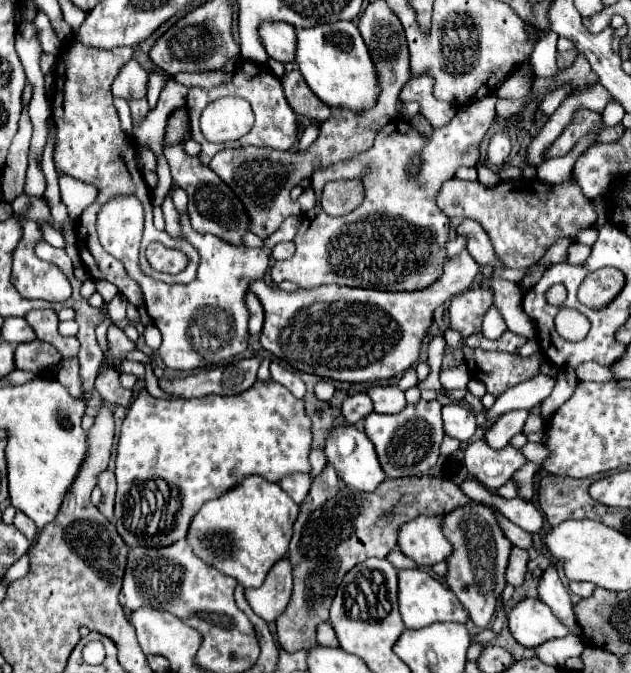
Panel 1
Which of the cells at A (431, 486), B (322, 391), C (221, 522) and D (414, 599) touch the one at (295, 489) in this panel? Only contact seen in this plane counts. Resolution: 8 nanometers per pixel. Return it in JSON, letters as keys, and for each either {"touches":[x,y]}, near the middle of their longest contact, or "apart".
{"A":{"touches":[308,492]},"B":"apart","C":{"touches":[287,494]},"D":"apart"}

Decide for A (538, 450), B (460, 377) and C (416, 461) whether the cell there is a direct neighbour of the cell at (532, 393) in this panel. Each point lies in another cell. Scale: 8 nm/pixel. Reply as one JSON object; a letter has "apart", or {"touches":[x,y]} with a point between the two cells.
{"A":"apart","B":"apart","C":"apart"}

